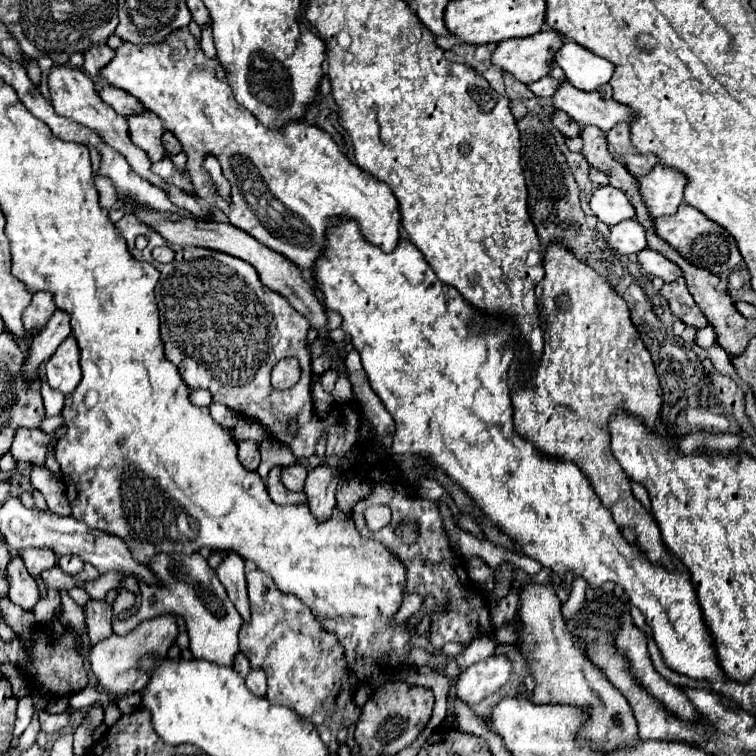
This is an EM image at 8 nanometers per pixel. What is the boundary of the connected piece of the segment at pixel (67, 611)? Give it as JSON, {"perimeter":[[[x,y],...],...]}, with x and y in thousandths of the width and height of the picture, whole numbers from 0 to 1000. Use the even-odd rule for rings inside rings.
{"perimeter":[[[79,783],[82,788],[82,825],[85,828],[98,828],[108,841],[114,839],[114,825],[111,825],[111,812],[108,804],[101,802],[101,796],[90,788],[90,783]]]}

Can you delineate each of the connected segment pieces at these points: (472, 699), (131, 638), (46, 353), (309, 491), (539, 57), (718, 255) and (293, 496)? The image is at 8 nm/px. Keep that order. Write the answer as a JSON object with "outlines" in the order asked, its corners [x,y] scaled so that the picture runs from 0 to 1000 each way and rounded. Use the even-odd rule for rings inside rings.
{"outlines":[[[[648,868],[606,892],[603,921],[616,931],[632,931],[659,915],[675,897],[677,876],[669,868]]],[[[228,812],[190,820],[172,839],[167,839],[167,841],[148,839],[146,844],[122,854],[122,860],[119,860],[122,889],[127,892],[132,907],[138,913],[143,913],[146,918],[151,918],[151,921],[175,918],[175,915],[190,910],[196,902],[196,889],[185,889],[185,884],[180,884],[180,878],[185,876],[185,868],[190,868],[190,862],[206,862],[206,868],[220,868],[220,862],[233,849],[233,844],[235,844],[235,823]]],[[[74,410],[69,415],[69,421],[63,423],[61,434],[50,439],[50,444],[42,447],[42,455],[40,455],[40,468],[34,474],[34,481],[32,481],[32,497],[34,500],[48,500],[50,497],[50,484],[63,476],[79,452],[87,450],[87,444],[93,442],[93,421],[90,421],[90,413],[85,410]]],[[[423,614],[421,619],[407,624],[402,651],[407,656],[407,672],[413,683],[418,683],[418,688],[423,690],[437,688],[439,683],[439,675],[444,669],[442,651],[444,651],[447,635],[450,635],[450,624],[431,614]]],[[[735,40],[667,53],[653,66],[651,85],[680,98],[693,111],[709,108],[725,101],[725,85],[733,85],[733,71],[743,58],[746,53]]],[[[907,267],[899,270],[894,283],[865,288],[865,299],[868,299],[870,312],[878,315],[889,328],[894,328],[913,349],[934,354],[942,362],[963,362],[971,354],[976,354],[976,349],[981,347],[974,317],[963,310],[963,304],[958,304],[947,294],[937,291],[929,280],[910,272]]],[[[370,616],[360,619],[354,630],[354,653],[365,667],[405,667],[402,651],[384,651],[370,640]]]]}

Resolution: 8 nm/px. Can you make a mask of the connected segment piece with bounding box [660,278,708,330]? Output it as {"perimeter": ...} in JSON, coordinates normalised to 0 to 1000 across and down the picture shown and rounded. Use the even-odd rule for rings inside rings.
{"perimeter":[[[897,368],[889,376],[878,376],[873,389],[884,397],[884,405],[886,405],[889,415],[897,423],[902,423],[907,431],[918,431],[921,437],[937,431],[931,415],[926,413],[926,407],[915,397],[915,389],[910,386],[905,368]]]}

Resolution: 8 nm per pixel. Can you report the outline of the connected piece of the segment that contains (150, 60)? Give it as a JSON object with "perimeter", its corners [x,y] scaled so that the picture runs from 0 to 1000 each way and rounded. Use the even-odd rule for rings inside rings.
{"perimeter":[[[249,37],[230,42],[228,48],[222,48],[220,56],[209,61],[164,58],[161,63],[153,66],[153,74],[143,85],[143,90],[135,93],[135,103],[143,111],[180,127],[198,148],[209,151],[217,159],[220,169],[241,188],[241,198],[249,204],[246,228],[257,243],[257,257],[265,265],[270,265],[278,275],[291,278],[307,299],[328,307],[357,331],[376,336],[399,360],[405,360],[405,368],[410,368],[413,373],[415,373],[415,349],[429,333],[431,307],[452,296],[455,291],[468,291],[479,312],[489,323],[505,328],[508,333],[519,333],[526,325],[529,275],[513,243],[487,233],[474,220],[468,220],[447,198],[437,177],[431,177],[429,172],[418,167],[407,167],[405,161],[394,159],[392,164],[384,161],[376,169],[376,175],[349,169],[333,148],[328,148],[323,140],[317,140],[310,132],[299,98],[291,90],[288,79],[278,79],[270,74],[265,58],[257,53]],[[275,204],[288,209],[294,228],[307,246],[304,267],[299,267],[286,254],[286,246],[280,243],[278,230],[267,222],[267,214],[272,212]]]}

